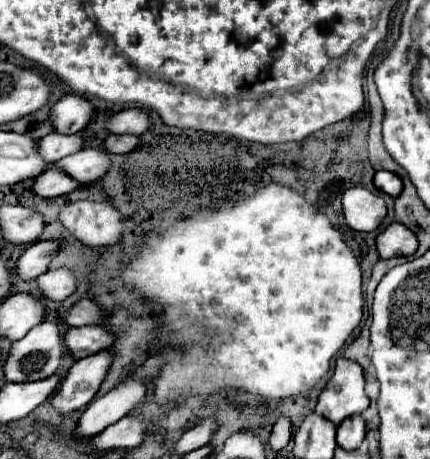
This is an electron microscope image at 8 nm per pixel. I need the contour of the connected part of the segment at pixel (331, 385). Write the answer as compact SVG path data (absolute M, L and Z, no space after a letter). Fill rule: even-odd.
M340 356L336 360L336 368L332 378L328 380L326 388L322 390L322 394L318 396L318 404L316 404L316 414L334 422L336 426L356 414L362 414L370 400L364 392L364 374L362 368Z

